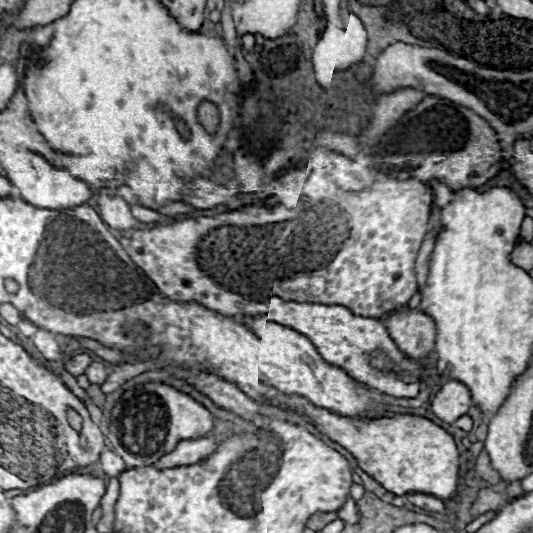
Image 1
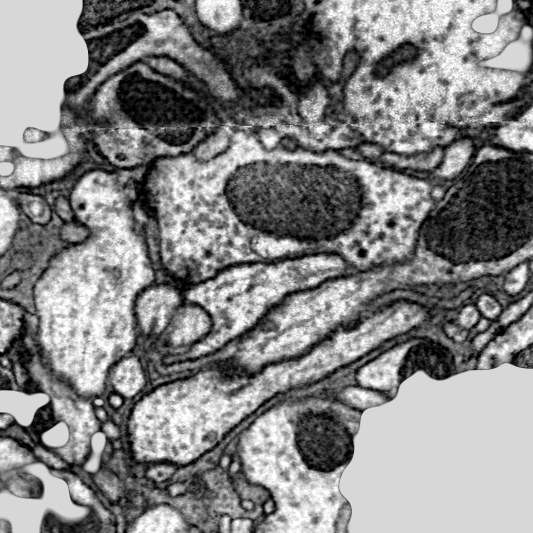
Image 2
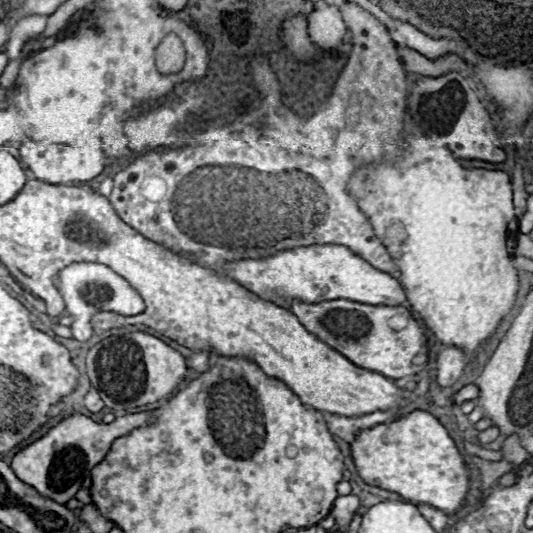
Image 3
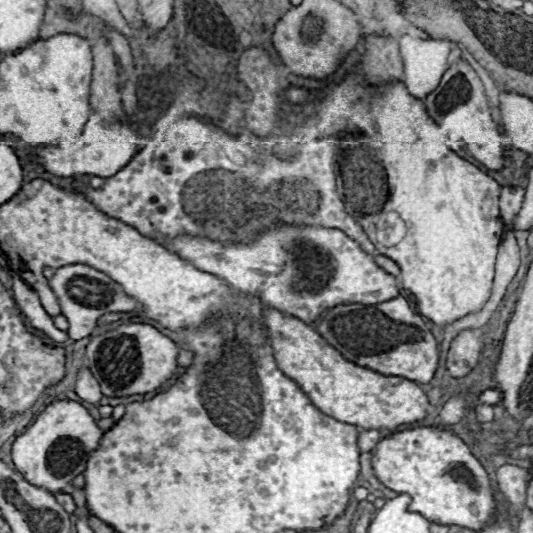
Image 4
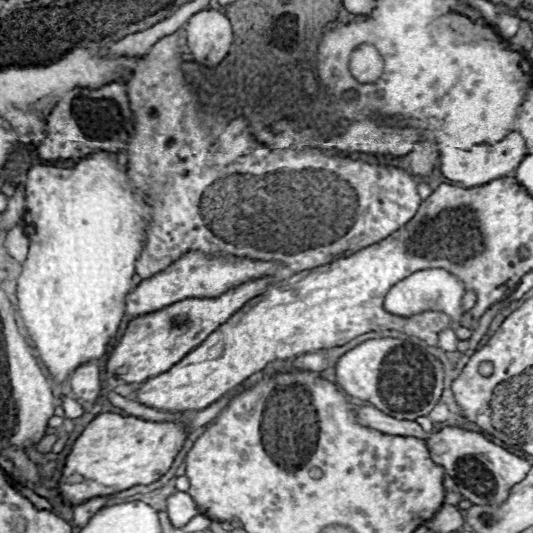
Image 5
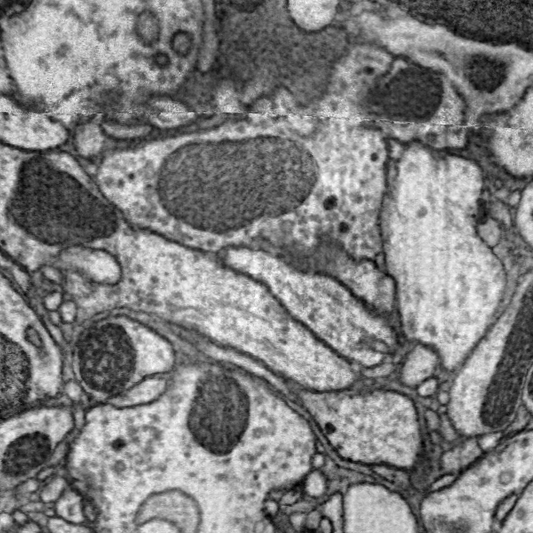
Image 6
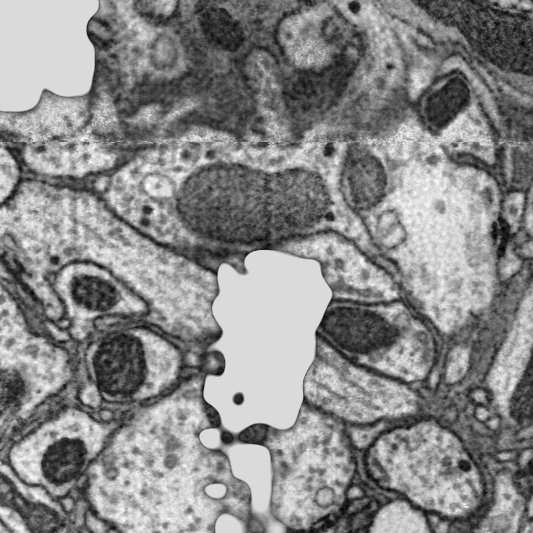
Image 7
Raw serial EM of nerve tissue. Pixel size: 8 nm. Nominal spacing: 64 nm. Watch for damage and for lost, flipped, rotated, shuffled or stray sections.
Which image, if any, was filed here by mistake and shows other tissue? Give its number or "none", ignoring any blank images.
none

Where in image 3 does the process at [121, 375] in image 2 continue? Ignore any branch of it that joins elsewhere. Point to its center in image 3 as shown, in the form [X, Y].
[451, 365]

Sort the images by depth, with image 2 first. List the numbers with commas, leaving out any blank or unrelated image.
2, 1, 6, 5, 3, 7, 4

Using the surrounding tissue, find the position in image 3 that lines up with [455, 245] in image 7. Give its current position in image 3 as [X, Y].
[465, 245]

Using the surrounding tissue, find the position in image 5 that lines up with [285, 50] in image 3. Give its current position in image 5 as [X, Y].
[248, 61]

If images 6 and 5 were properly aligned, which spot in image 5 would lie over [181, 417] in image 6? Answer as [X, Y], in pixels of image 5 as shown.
[327, 444]

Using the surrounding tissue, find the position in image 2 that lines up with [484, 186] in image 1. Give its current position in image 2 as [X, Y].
[102, 160]

